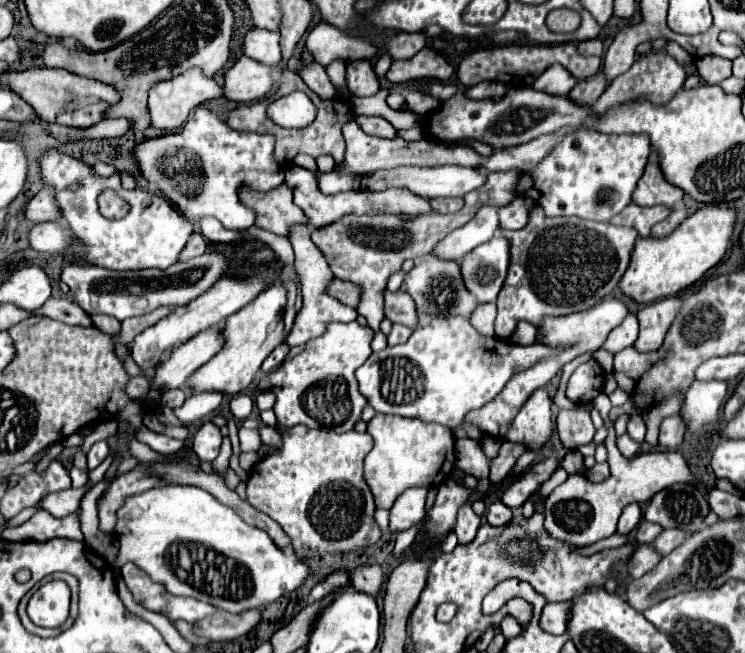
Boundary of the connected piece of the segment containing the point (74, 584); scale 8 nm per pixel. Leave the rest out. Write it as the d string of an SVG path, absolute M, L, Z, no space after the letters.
M56 574L58 580L64 580L70 590L72 590L72 612L76 614L76 608L78 608L78 580L72 576L72 574Z

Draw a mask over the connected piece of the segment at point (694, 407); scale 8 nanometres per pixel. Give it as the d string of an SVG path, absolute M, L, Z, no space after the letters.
M694 382L686 394L686 404L682 408L682 418L688 422L690 430L696 432L706 424L716 424L722 404L728 398L726 382Z

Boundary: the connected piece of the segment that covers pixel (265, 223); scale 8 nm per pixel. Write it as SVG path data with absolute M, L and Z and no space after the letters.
M286 184L270 192L250 192L250 188L242 188L242 204L254 208L258 220L256 228L274 232L278 236L288 236L292 224L308 224L302 210L292 202L292 192Z

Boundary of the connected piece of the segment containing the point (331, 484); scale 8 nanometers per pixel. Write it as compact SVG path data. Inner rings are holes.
M296 426L292 430L282 430L284 446L266 458L262 458L256 468L250 470L250 480L246 482L248 502L266 512L280 528L290 536L292 546L298 556L306 552L350 552L358 544L374 544L380 538L380 528L374 522L374 498L364 482L364 456L372 450L372 436L368 432L360 434L350 430L346 434L336 434L330 430L308 430L306 426Z

